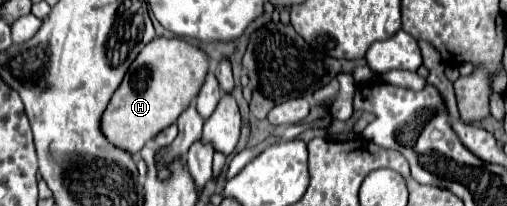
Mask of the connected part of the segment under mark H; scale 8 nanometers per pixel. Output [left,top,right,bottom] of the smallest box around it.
[102,38,208,154]

